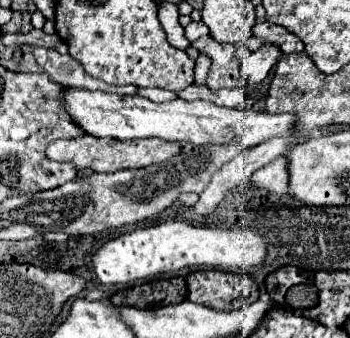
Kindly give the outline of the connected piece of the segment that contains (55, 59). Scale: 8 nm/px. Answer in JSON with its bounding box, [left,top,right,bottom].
[33,47,137,95]

